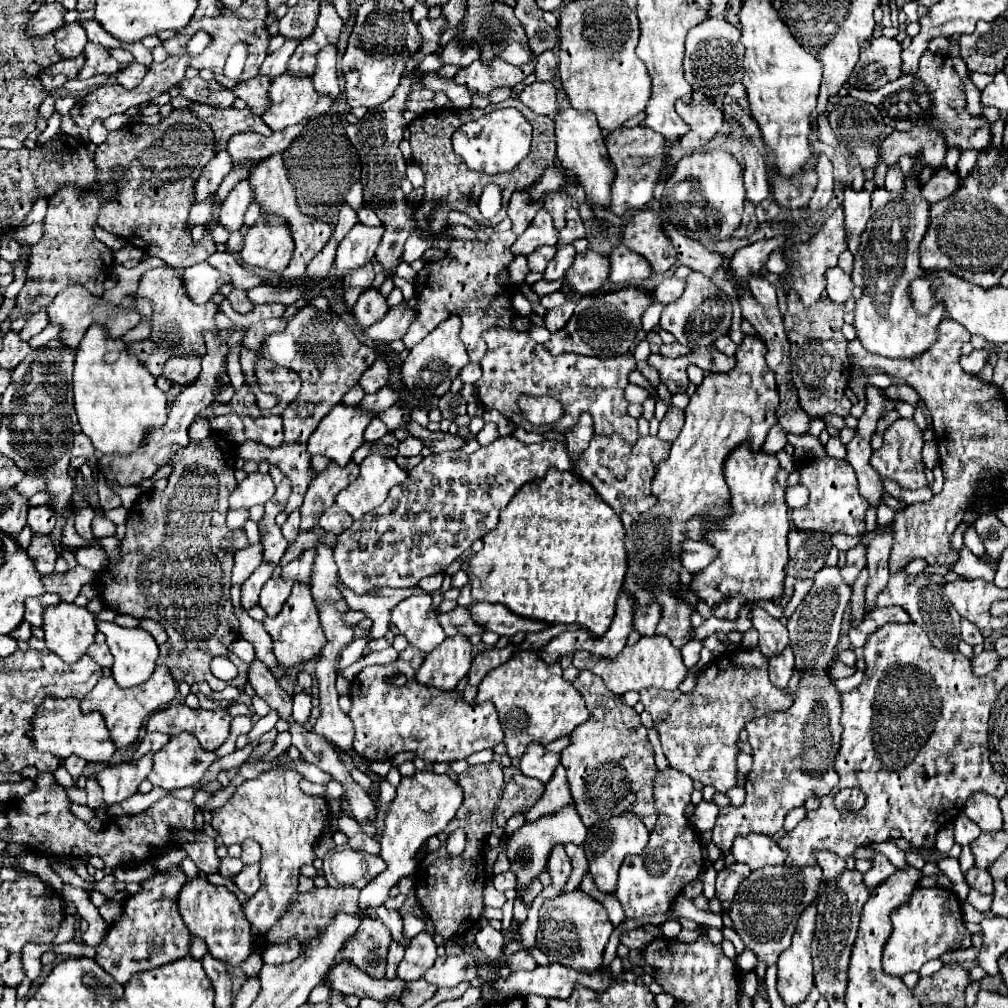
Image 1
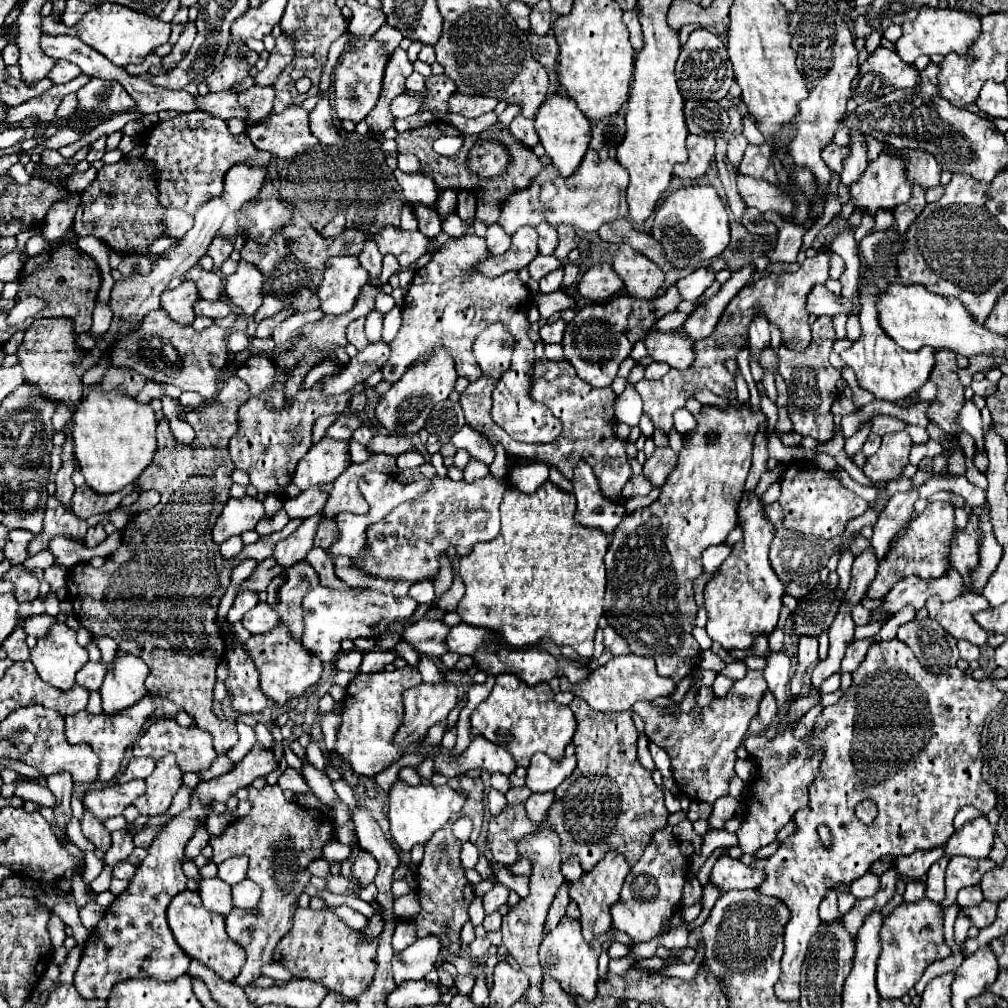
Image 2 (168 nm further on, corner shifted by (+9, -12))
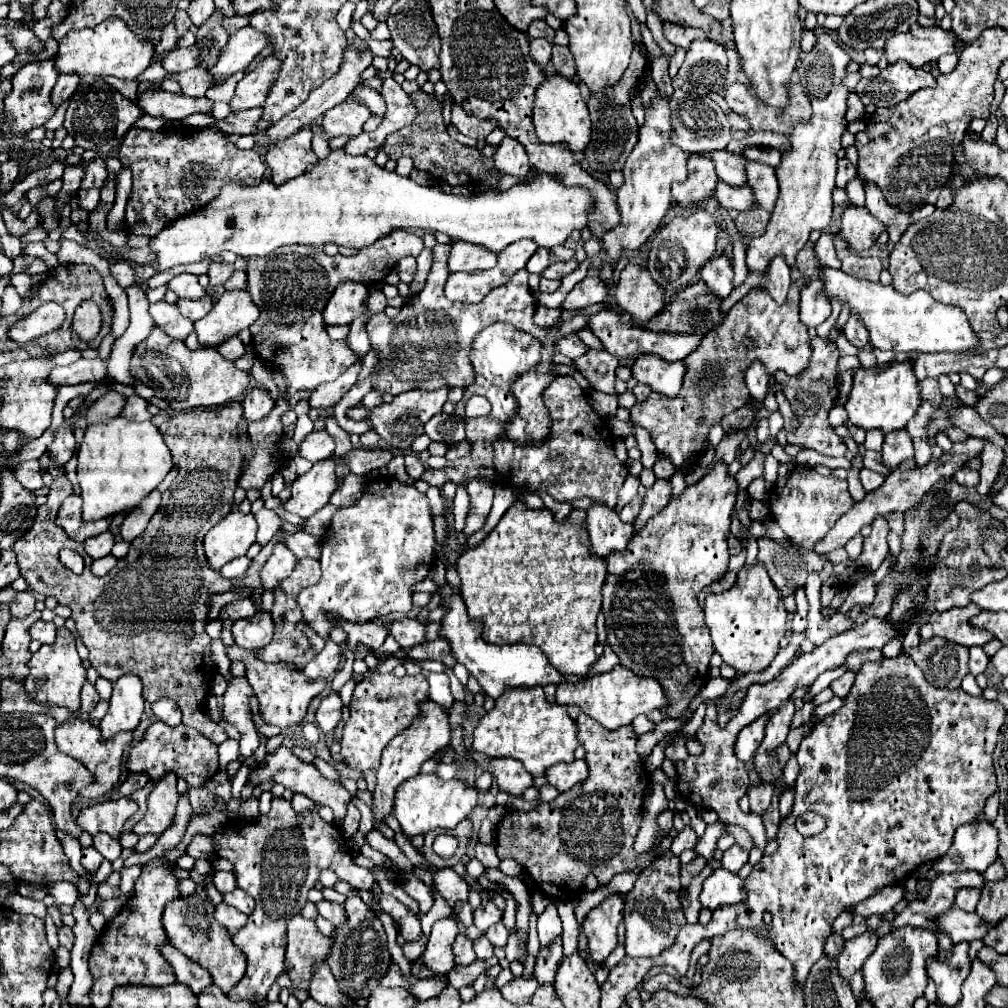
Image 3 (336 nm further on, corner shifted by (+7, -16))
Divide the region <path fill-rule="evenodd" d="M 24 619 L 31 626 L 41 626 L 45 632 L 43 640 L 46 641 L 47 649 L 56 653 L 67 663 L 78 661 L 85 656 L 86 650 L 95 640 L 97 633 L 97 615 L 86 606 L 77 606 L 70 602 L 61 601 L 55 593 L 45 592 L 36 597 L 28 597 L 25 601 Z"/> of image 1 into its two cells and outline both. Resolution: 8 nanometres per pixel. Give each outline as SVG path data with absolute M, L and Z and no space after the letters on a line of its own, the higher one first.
M45 592L36 597L28 597L25 601L24 619L31 626L41 626L43 623L43 610L50 605L59 604L60 596L55 593Z
M60 601L59 604L50 605L43 610L43 623L41 627L45 632L43 640L46 641L47 649L56 653L67 663L78 661L85 656L86 650L95 640L97 633L97 615L86 606L77 606L70 602Z

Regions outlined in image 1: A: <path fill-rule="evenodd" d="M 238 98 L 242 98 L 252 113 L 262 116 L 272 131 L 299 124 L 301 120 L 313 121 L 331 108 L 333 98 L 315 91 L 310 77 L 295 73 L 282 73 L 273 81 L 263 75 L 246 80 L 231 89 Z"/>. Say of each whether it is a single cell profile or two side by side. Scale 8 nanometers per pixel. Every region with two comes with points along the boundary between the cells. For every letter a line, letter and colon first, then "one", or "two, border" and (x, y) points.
A: two, border (272, 81), (268, 89), (270, 105), (260, 114)

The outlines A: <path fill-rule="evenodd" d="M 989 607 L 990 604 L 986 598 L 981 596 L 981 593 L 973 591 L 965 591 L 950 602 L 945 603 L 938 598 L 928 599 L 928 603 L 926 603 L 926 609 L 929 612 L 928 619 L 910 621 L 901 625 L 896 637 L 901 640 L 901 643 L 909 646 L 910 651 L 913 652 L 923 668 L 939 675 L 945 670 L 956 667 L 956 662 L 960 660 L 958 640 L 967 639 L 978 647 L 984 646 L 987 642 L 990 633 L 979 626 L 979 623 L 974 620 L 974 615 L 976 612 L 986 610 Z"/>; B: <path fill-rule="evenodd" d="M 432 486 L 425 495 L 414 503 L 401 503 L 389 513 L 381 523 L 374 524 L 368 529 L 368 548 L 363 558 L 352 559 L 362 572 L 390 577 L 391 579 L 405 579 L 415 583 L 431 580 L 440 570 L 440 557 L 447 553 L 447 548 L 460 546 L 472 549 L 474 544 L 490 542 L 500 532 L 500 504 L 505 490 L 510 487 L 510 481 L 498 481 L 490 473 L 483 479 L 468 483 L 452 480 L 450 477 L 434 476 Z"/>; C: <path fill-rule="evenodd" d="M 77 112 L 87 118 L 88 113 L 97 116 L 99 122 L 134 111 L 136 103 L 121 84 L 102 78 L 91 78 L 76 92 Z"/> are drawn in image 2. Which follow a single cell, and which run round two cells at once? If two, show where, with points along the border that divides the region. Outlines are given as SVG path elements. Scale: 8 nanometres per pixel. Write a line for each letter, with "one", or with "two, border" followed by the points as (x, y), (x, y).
A: two, border (928, 619), (936, 621), (957, 640)
B: one
C: one

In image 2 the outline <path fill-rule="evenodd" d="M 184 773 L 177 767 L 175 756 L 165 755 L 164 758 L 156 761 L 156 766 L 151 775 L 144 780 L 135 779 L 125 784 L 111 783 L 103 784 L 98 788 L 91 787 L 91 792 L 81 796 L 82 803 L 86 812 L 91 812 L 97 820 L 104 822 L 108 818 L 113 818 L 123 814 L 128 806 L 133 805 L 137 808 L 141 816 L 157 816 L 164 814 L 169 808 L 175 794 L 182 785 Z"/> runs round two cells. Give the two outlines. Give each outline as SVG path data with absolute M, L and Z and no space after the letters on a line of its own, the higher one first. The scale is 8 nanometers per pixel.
M165 755L156 761L153 773L144 778L145 794L136 798L132 805L141 816L153 817L164 814L182 785L183 775L177 767L175 756Z
M135 779L125 784L113 782L90 789L91 792L81 796L84 809L102 823L108 818L122 815L136 798L145 794L146 784L144 780Z

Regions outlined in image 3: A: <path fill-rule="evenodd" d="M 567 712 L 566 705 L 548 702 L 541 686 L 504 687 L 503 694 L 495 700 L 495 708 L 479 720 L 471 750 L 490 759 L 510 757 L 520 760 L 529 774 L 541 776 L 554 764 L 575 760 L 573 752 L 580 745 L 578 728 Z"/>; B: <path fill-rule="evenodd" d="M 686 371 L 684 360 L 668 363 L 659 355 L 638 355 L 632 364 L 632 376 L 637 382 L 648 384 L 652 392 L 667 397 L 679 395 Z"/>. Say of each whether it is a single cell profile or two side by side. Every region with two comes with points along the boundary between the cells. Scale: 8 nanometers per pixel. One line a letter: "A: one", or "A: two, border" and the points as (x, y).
A: one
B: one

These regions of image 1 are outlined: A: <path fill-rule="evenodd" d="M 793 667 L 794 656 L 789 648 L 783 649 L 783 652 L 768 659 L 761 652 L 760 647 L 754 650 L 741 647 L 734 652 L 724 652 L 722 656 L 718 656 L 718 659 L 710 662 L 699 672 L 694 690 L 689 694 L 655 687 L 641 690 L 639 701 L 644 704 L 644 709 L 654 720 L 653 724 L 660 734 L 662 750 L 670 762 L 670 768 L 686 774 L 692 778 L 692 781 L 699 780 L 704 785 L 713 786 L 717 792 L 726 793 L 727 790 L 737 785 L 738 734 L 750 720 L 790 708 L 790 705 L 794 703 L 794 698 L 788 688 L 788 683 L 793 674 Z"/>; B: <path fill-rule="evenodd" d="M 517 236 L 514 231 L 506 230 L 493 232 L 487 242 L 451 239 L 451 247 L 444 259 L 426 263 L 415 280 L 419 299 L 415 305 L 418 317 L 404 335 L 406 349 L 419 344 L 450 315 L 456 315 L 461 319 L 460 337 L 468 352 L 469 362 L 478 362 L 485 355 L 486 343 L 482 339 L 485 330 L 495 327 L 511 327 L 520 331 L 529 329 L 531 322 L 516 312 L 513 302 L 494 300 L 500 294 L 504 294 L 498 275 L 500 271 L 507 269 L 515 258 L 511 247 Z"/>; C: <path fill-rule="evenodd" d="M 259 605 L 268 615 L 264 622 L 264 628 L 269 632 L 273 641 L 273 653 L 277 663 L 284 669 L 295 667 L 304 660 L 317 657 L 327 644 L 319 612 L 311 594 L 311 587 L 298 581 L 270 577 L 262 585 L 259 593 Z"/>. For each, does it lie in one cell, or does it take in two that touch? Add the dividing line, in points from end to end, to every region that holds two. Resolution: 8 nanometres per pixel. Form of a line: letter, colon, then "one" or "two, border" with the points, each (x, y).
A: two, border (769, 659), (768, 678), (778, 687), (787, 687)
B: one
C: two, border (294, 581), (281, 610), (276, 615), (267, 617)

